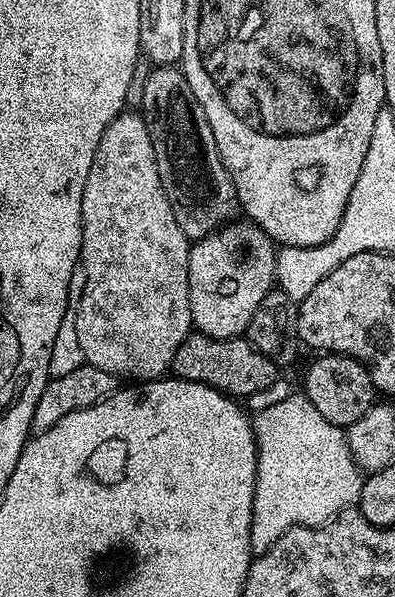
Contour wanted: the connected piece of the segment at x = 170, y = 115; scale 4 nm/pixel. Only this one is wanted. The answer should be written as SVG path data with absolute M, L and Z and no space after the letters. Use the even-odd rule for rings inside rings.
M179 65L156 66L142 82L144 91L139 109L144 115L150 144L154 144L154 160L158 164L158 176L166 196L170 200L170 208L174 212L174 220L178 220L178 228L188 239L205 238L237 217L240 201L232 183L226 164L222 164L222 156L218 156L218 144L214 144L214 132L210 132L210 124L206 124L206 112L202 112L202 104L190 92L190 84L186 80L183 69Z

